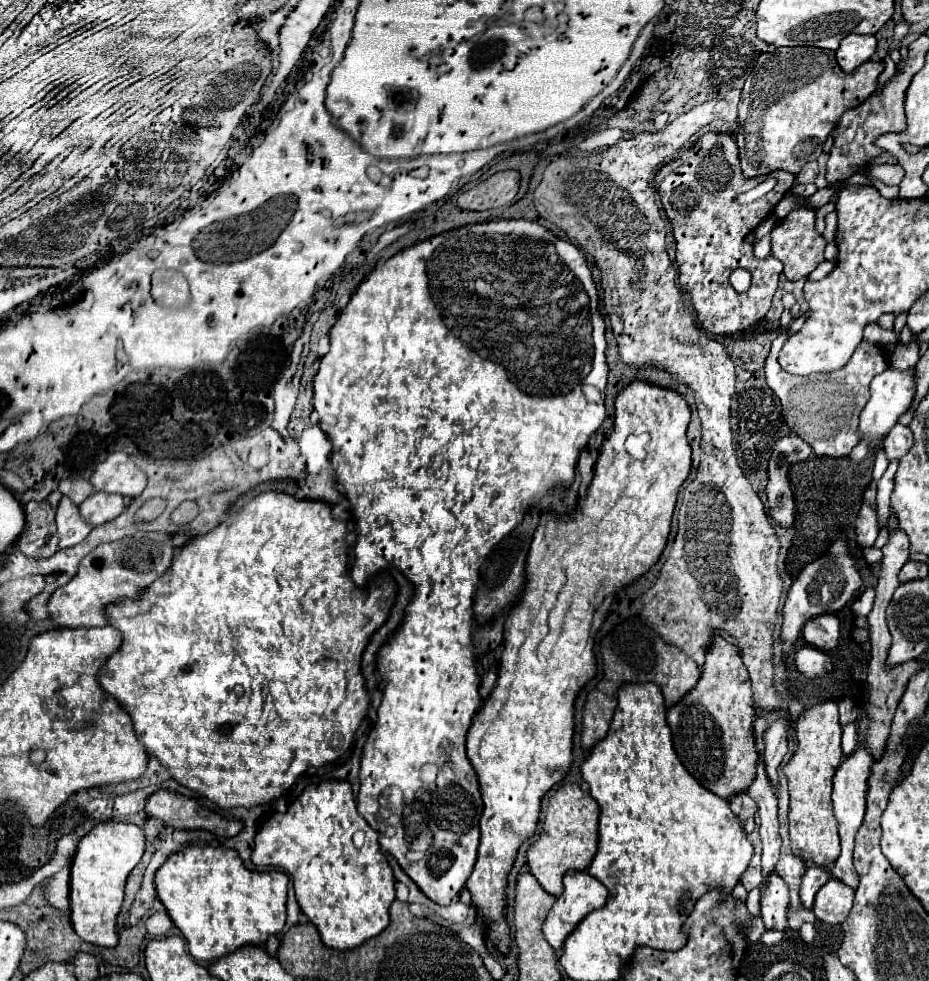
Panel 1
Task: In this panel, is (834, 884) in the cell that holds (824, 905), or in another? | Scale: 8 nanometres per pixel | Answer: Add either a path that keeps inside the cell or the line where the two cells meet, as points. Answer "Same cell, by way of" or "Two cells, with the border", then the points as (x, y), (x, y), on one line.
Same cell, by way of (822, 893)

